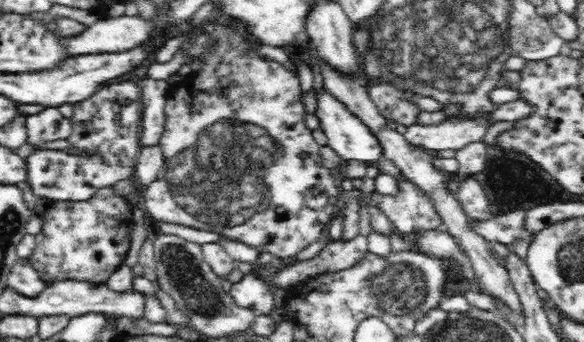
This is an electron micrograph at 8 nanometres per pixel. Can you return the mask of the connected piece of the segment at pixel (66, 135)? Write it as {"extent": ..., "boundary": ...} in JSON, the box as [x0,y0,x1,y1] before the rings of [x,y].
{"extent":[26,107,73,148],"boundary":[[[46,107],[37,114],[26,116],[26,143],[42,148],[48,142],[70,139],[73,134],[72,119],[63,116],[57,108]]]}

